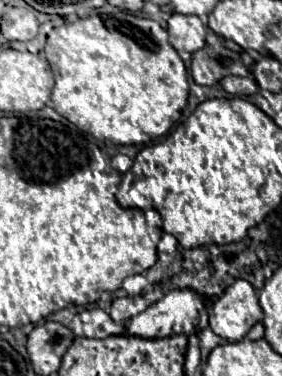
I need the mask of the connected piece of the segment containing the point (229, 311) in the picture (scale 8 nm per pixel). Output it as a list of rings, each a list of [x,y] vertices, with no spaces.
[[[241,278],[223,290],[209,314],[211,330],[229,342],[241,340],[249,328],[261,320],[263,312],[255,288]]]

